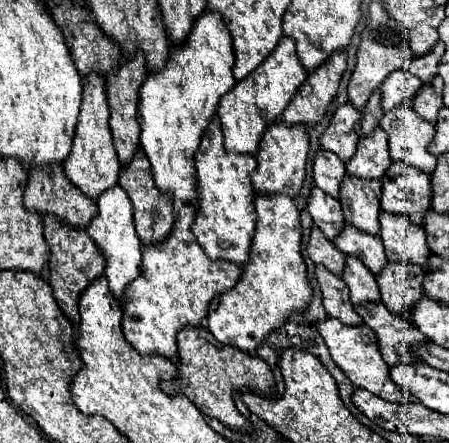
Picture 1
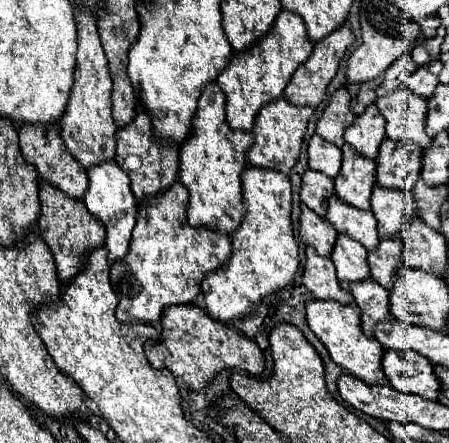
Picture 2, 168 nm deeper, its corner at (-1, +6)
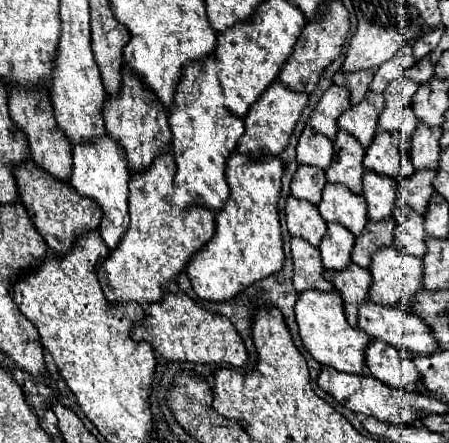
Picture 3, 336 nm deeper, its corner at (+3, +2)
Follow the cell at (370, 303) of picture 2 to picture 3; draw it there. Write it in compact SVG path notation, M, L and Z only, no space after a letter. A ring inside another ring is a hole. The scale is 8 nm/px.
M355 263L349 265L349 269L337 271L333 275L335 275L333 285L341 293L343 303L345 303L347 323L351 327L357 327L357 313L359 313L361 303L365 303L367 297L369 297L373 277L371 277L371 273L367 269L361 269Z

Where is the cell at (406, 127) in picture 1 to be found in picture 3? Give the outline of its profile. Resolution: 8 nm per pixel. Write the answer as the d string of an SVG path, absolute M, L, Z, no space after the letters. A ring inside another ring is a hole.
M397 79L387 85L383 91L385 107L379 115L379 127L383 131L401 131L403 135L411 137L417 129L417 119L411 111L411 97L417 91L417 83L409 79Z

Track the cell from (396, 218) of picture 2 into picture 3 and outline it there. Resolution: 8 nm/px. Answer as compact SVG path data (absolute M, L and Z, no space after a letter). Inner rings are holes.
M365 171L363 177L363 197L367 201L367 215L371 221L389 221L393 219L397 187L395 179L379 177Z

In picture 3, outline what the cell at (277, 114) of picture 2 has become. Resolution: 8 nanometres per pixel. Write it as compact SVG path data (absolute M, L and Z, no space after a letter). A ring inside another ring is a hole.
M279 81L271 83L267 87L267 91L261 95L261 99L253 103L247 117L243 119L245 121L245 135L237 143L237 153L253 155L259 151L267 151L267 153L279 157L285 151L289 137L291 137L303 109L307 107L307 99L309 97L305 93L293 93Z

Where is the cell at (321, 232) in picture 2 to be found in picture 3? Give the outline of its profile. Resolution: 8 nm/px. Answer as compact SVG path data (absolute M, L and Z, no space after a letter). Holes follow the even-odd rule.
M289 197L285 207L285 217L287 217L287 229L293 237L301 237L309 241L313 247L319 247L321 239L327 233L327 223L323 221L315 205Z

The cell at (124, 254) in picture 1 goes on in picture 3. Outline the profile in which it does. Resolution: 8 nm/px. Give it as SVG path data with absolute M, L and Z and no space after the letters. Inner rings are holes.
M109 135L97 139L97 143L93 143L93 145L75 145L73 147L71 185L75 187L75 191L81 197L93 199L101 207L103 219L99 225L99 233L109 249L115 249L119 245L121 237L125 235L125 231L129 227L129 213L127 213L129 177L131 177L131 173L129 173L129 167L125 165L125 155L123 155L121 147Z

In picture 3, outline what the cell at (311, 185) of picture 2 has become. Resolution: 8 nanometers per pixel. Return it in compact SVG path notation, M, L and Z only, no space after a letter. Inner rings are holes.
M299 165L291 181L291 195L313 205L319 205L325 187L325 171L311 165Z

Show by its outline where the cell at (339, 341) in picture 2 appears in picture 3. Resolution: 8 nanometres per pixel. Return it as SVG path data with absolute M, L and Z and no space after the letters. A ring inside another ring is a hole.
M307 291L301 293L295 303L295 319L299 325L299 335L307 351L327 367L333 367L337 371L363 375L365 371L365 351L371 339L365 331L353 329L345 321L345 307L341 301L341 295L337 291L321 293L321 291Z

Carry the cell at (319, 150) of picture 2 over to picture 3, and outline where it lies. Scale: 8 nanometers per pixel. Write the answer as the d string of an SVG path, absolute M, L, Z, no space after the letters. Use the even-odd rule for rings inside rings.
M305 127L297 143L297 161L301 165L327 169L333 163L333 155L333 143L327 137L321 137L321 133L315 133L311 127Z

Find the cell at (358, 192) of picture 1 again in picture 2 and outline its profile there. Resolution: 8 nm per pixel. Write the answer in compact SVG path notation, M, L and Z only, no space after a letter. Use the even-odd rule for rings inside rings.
M349 143L343 147L343 165L335 181L335 193L339 199L353 207L369 209L371 191L375 185L375 161L357 153Z

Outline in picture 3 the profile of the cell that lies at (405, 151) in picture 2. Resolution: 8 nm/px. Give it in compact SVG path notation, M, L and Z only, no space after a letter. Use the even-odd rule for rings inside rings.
M397 131L377 133L373 143L367 147L367 153L363 159L365 169L397 179L401 175L401 151L399 151L399 147L403 141L405 141L405 137Z

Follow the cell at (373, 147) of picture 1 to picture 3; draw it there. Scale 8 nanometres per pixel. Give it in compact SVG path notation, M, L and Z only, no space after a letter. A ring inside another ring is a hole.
M369 91L367 97L359 105L347 109L339 117L337 125L341 131L345 133L349 131L349 135L353 135L363 147L367 147L371 145L377 133L377 117L381 109L383 109L383 95Z

